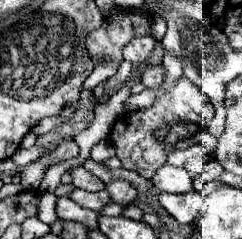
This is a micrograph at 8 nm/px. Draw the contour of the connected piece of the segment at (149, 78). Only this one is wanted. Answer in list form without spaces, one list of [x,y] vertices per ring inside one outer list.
[[[155,64],[155,66],[147,66],[143,76],[141,76],[141,84],[145,88],[159,88],[165,80],[165,68],[161,64]]]

